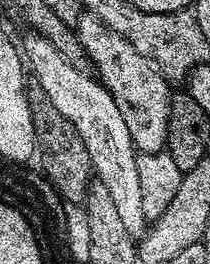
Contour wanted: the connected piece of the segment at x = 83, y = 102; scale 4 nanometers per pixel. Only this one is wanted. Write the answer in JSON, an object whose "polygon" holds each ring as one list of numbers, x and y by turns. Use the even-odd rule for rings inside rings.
{"polygon":[[26,33,23,58,28,69,35,73,35,80,47,92,47,100,75,124,75,132,83,136,83,144,87,144,87,156,93,165,96,181,99,181,111,192,111,200,119,212,127,232,134,240,140,239,150,225,150,218,143,212,143,195,139,188,139,168,137,155,139,153,131,140,131,132,127,132,127,124,123,124,123,116,119,108,115,108,115,100,111,92,101,85,92,73,74,68,60,54,59,48,38,34]]}

